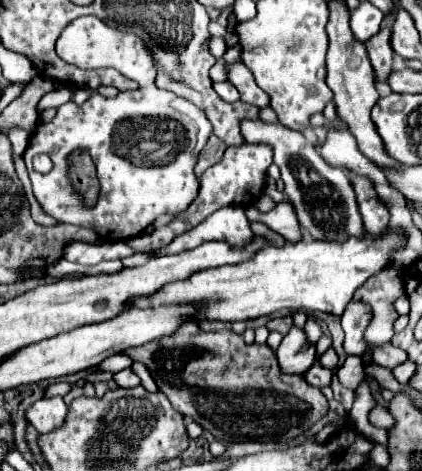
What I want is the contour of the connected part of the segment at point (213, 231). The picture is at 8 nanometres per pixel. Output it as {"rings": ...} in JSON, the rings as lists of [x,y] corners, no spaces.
{"rings":[[[231,205],[215,211],[211,217],[207,217],[207,221],[199,223],[195,229],[175,237],[171,245],[149,255],[161,257],[165,253],[181,253],[199,247],[203,241],[231,241],[231,245],[243,245],[243,241],[251,241],[251,237],[253,231],[249,227],[249,219],[245,217],[243,207]]]}

